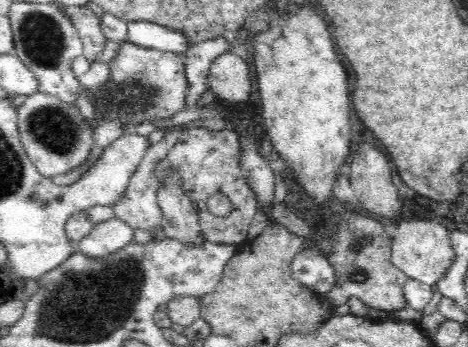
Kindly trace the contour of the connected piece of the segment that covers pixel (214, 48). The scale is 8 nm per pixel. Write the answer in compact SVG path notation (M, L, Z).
M222 35L191 46L183 59L187 81L189 81L188 109L195 106L195 98L207 91L207 75L211 61L229 50L230 36Z

